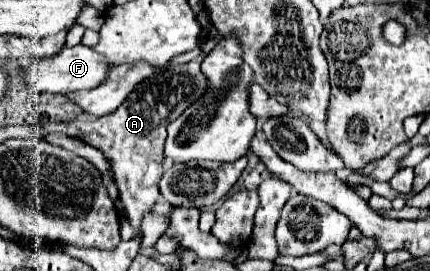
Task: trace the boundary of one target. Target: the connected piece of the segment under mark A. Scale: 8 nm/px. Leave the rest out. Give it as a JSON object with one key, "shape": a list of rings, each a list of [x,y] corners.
{"shape":[[[199,56],[189,64],[169,68],[167,72],[145,80],[109,116],[103,116],[95,122],[67,122],[67,136],[81,138],[85,144],[99,148],[111,162],[127,220],[137,230],[141,230],[143,216],[155,210],[155,204],[161,196],[159,192],[159,180],[163,176],[161,144],[165,144],[165,126],[171,120],[175,120],[187,106],[191,106],[207,88],[207,80],[199,70],[201,60],[203,58]]]}

